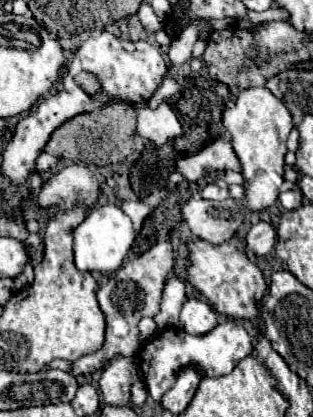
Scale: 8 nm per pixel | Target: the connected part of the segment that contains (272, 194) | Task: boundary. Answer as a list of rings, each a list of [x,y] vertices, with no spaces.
[[[265,86],[247,88],[237,96],[235,108],[226,108],[222,114],[222,123],[231,134],[231,144],[241,160],[243,178],[245,178],[245,206],[249,210],[265,210],[273,206],[279,198],[279,186],[283,184],[283,166],[287,154],[287,136],[293,128],[293,118],[287,106],[275,98]]]

